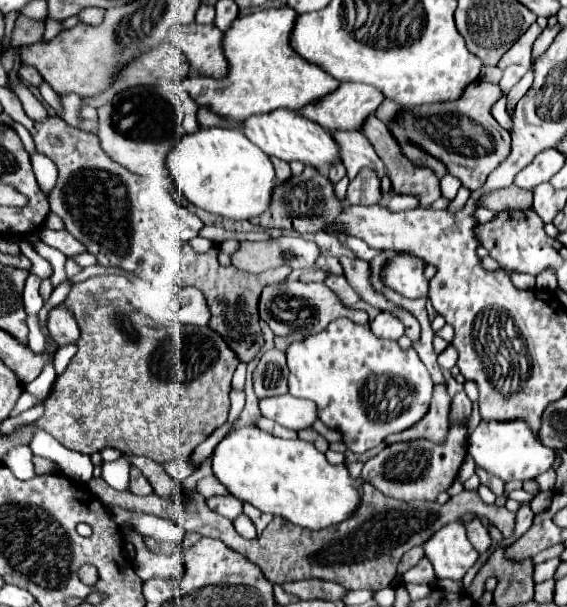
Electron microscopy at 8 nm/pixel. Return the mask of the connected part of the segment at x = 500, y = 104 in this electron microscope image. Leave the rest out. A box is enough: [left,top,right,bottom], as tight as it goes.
[491,98,513,130]

